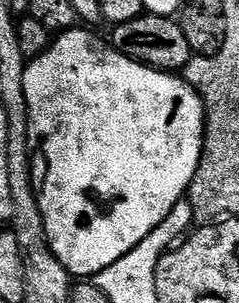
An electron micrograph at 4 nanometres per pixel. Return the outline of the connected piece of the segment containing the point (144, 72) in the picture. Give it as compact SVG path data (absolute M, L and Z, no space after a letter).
M75 28L61 31L51 41L50 47L38 58L29 59L24 72L24 96L28 104L28 140L30 141L30 156L35 167L46 166L46 171L40 174L40 181L37 183L38 203L40 212L44 216L44 228L46 229L46 239L60 264L78 280L90 280L94 275L104 272L120 256L132 252L177 202L183 201L187 197L192 176L196 176L196 168L200 164L202 155L202 137L206 135L206 109L202 103L201 96L191 88L185 77L174 72L163 72L153 70L151 66L146 66L142 62L134 62L128 56L115 50L109 41L97 38L94 34L82 30L86 28Z

